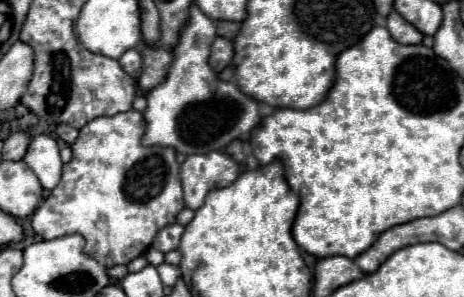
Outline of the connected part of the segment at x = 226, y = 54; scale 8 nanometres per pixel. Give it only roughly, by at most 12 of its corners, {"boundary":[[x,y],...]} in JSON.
{"boundary":[[218,36],[212,46],[210,64],[224,70],[234,56],[230,40]]}

